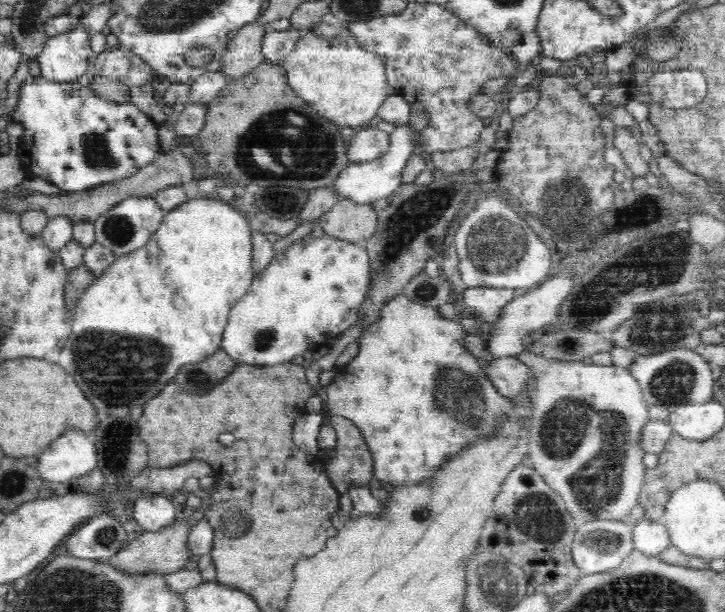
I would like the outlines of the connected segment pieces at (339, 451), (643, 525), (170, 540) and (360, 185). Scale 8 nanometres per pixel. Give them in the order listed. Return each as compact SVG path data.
M332 415L329 425L336 431L336 449L334 457L325 460L328 478L332 478L334 487L339 490L340 494L347 493L352 486L366 488L374 476L374 463L364 435L351 420L339 415Z
M645 517L633 526L632 542L642 554L654 557L671 545L664 523L660 520L648 521Z
M180 518L180 524L168 524L162 530L144 530L132 542L128 542L118 554L111 556L107 562L124 574L144 574L145 571L159 571L159 574L170 576L174 570L183 568L191 556L190 547L186 548L188 526Z
M408 123L396 126L389 134L390 148L386 154L380 155L380 158L368 160L368 162L351 163L340 173L340 176L331 184L337 198L363 204L371 204L376 200L388 198L394 190L402 185L401 176L405 164L414 154L413 150L416 147L414 139L414 131Z

